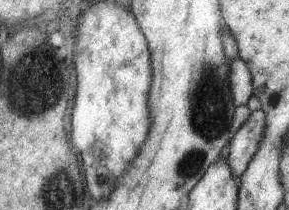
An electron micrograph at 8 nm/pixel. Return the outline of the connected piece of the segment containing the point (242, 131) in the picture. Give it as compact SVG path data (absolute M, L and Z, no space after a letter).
M262 109L251 110L249 117L228 142L228 167L230 167L234 179L239 179L256 153L256 149L264 137L264 122Z

